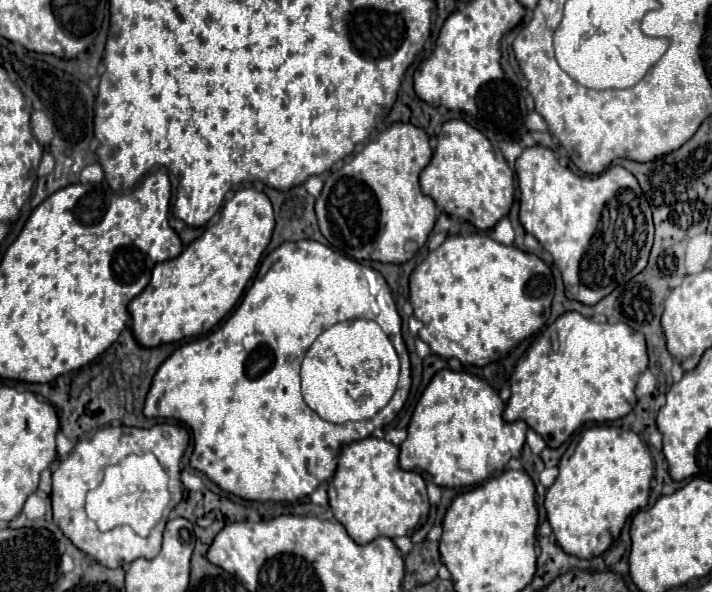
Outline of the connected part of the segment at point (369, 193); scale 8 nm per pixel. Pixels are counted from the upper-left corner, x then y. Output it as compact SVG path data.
M392 124L376 142L368 142L362 152L332 170L324 182L322 194L316 200L316 216L322 236L340 254L362 260L376 260L388 264L404 264L424 246L436 222L436 204L420 190L420 172L432 160L432 148L422 128L412 124Z

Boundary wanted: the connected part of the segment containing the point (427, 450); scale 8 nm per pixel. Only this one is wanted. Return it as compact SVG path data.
M440 370L414 408L412 420L408 424L408 438L400 444L400 468L428 472L434 478L434 484L444 488L468 488L486 482L488 478L500 474L512 458L518 458L526 442L526 422L506 422L502 414L504 402L490 384L464 372Z

